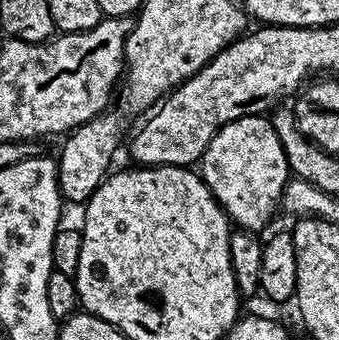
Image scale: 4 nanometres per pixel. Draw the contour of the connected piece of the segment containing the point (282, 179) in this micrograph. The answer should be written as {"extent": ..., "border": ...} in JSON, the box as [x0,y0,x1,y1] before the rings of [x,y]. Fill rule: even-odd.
{"extent":[201,114,289,232],"border":[[[246,114],[244,118],[233,120],[225,124],[213,136],[209,148],[201,159],[201,177],[203,183],[209,187],[219,206],[226,212],[228,219],[236,227],[252,232],[262,231],[262,226],[274,216],[280,205],[283,190],[289,181],[287,157],[281,148],[281,140],[275,131],[275,123],[270,117],[258,114]]]}

